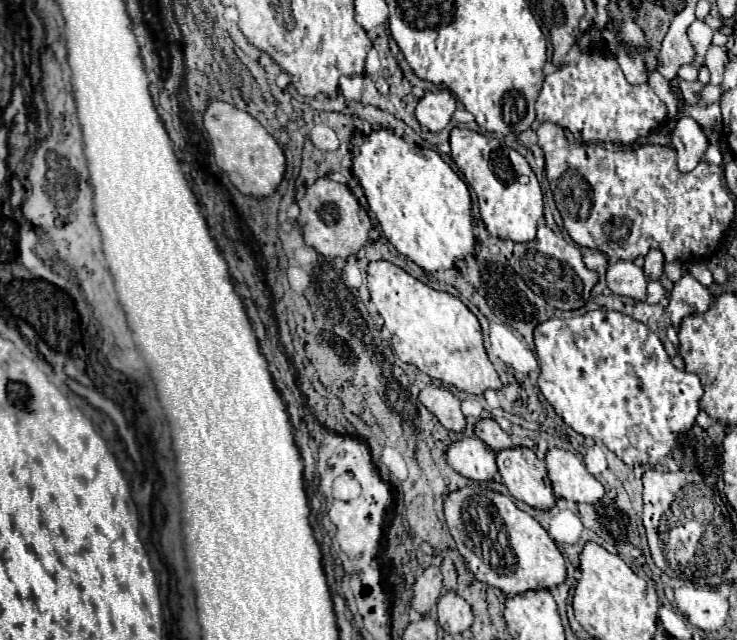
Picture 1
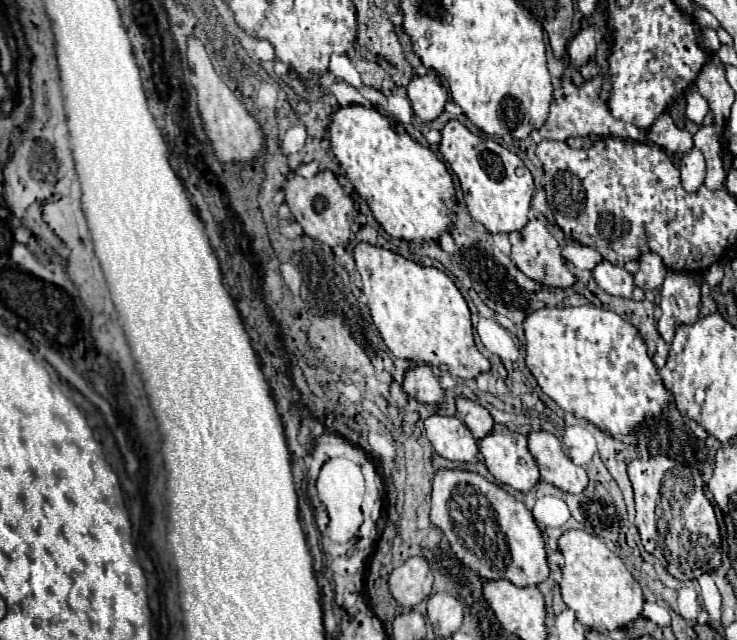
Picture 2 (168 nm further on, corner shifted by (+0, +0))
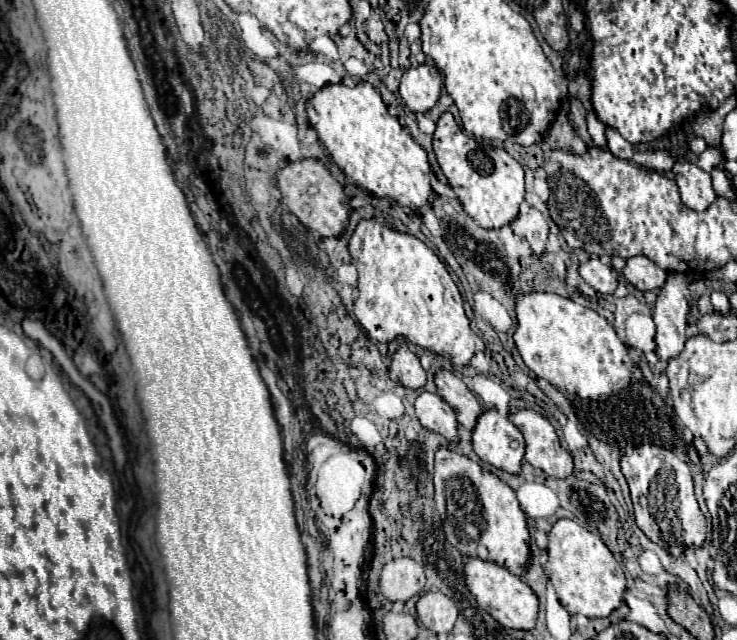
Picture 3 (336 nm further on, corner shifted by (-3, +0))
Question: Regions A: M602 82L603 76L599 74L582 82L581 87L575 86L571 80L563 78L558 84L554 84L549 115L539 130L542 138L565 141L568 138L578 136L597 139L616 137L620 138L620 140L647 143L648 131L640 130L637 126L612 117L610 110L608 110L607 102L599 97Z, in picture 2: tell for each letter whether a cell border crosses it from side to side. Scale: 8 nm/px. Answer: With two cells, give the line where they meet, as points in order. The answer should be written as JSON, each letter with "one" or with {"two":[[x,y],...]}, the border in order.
{"A":"one"}

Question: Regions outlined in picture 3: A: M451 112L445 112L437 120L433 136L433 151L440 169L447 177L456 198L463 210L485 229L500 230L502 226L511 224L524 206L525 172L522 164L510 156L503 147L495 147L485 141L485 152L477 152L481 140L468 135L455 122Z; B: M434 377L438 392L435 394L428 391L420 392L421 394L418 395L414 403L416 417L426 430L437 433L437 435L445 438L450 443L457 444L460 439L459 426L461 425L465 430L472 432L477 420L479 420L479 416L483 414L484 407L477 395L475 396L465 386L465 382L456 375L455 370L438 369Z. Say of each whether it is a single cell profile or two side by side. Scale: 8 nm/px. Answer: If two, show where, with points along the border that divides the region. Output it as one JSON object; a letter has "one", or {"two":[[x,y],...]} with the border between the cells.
{"A":"one","B":{"two":[[437,394],[454,411],[460,424]]}}

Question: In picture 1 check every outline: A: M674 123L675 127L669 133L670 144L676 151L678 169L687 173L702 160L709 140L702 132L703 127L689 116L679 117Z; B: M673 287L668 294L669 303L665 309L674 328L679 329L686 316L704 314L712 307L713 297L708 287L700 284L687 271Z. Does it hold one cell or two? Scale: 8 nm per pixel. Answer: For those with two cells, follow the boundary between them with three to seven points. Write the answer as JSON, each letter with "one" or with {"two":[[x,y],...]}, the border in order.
{"A":"one","B":"one"}

